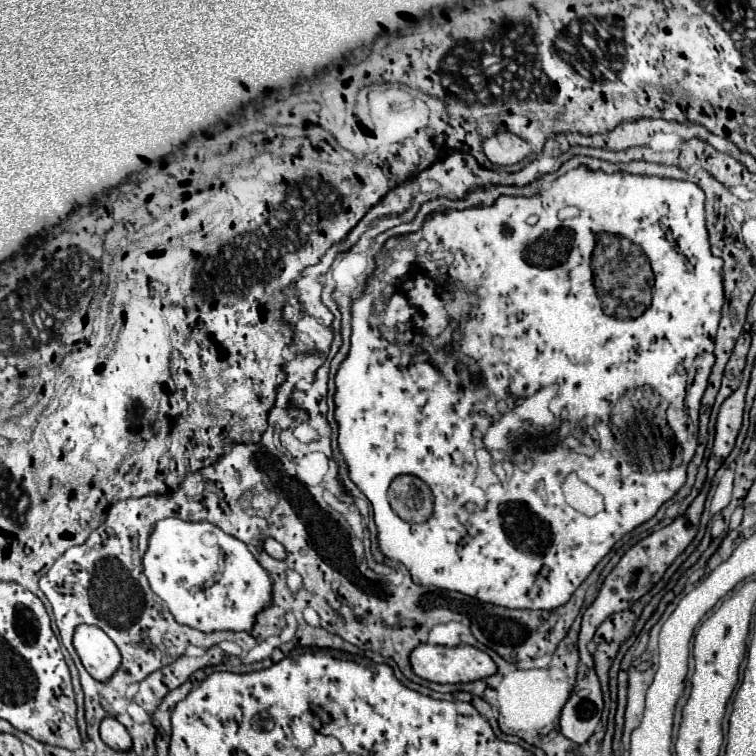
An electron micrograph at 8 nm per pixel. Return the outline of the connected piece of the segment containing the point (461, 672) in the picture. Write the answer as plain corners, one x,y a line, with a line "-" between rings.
420,644
418,648
412,650
410,656
412,668
414,672
430,682
438,682
438,684
458,684
458,682
476,682
482,678
488,678
492,674
496,674
496,664
492,662
492,658
474,648
474,646
456,646
456,648
448,648
448,646
432,646
432,644

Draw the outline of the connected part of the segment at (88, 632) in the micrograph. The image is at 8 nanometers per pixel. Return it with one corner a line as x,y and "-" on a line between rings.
78,626
74,634
74,648
88,674
98,682
106,682
118,670
122,660
114,642
96,626

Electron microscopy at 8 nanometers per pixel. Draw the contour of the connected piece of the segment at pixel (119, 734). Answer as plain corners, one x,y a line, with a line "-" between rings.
116,718
102,720
100,736
102,736
104,744
108,744
112,750
118,750
118,752
128,752
132,746
132,738
130,738
128,730

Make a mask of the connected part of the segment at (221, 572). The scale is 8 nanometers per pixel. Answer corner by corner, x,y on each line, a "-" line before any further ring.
164,518
156,522
148,550
144,554
144,572
154,594
164,600
174,620
200,632
252,630
256,616
270,606
272,580
266,570
258,564
244,542
224,534
218,526
208,522
184,522
178,518

